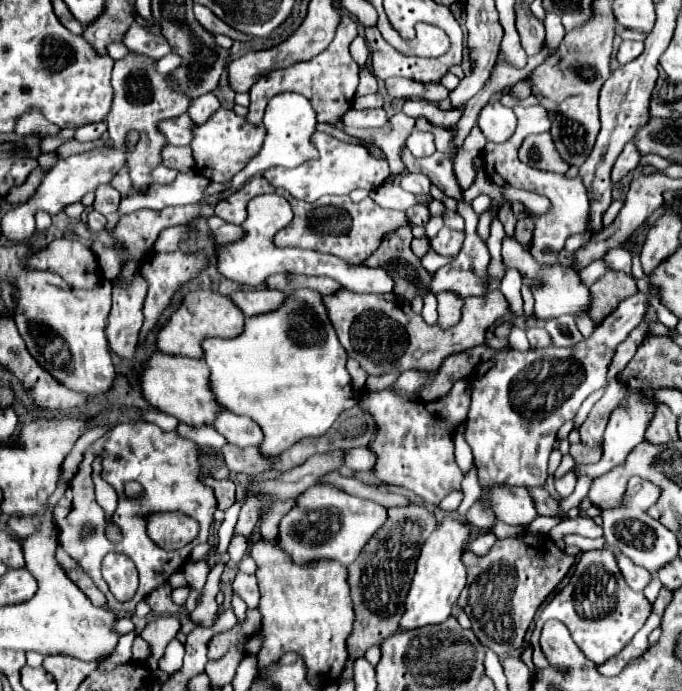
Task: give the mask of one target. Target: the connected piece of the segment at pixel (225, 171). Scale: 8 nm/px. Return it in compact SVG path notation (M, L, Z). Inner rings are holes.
M220 108L208 122L194 128L194 140L190 148L198 172L212 182L226 184L240 170L244 170L244 166L256 156L256 150L260 150L262 144L264 144L264 124L252 126L244 116L238 116L234 110Z

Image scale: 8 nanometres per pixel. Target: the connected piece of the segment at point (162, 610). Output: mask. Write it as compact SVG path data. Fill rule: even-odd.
M164 584L164 586L158 586L158 588L146 598L146 602L148 602L150 608L152 608L152 614L156 614L156 616L160 616L160 614L172 614L172 616L174 616L174 614L184 612L182 606L176 606L176 604L172 602L170 592L172 592L170 584Z

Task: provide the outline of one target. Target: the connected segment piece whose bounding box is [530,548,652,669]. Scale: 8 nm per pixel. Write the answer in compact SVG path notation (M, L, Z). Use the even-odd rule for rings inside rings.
M600 548L600 550L590 550L590 552L584 552L580 556L580 560L576 562L574 566L574 574L568 582L568 586L564 586L546 606L544 610L540 612L537 617L534 630L530 638L530 644L533 648L532 661L536 668L545 669L549 666L549 663L544 656L540 645L539 638L543 624L546 620L560 620L572 634L572 640L576 642L576 646L586 654L588 660L592 660L596 666L606 662L608 658L616 656L618 652L622 652L622 648L632 640L632 636L644 626L644 622L648 620L652 612L652 604L648 602L648 598L642 594L642 592L634 592L622 578L620 574L620 568L616 566L616 554L610 550L610 548Z

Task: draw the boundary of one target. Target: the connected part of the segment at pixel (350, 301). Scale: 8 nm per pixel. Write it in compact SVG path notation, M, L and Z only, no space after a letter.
M342 288L336 294L324 296L324 304L328 308L330 322L336 328L340 344L344 346L348 356L358 360L368 374L384 372L402 374L404 370L436 370L446 356L482 344L486 330L504 314L506 316L510 314L508 302L500 290L494 290L482 298L468 298L464 302L460 322L448 330L444 330L440 324L432 326L426 324L420 314L412 312L408 300L398 298L392 292L356 294Z

